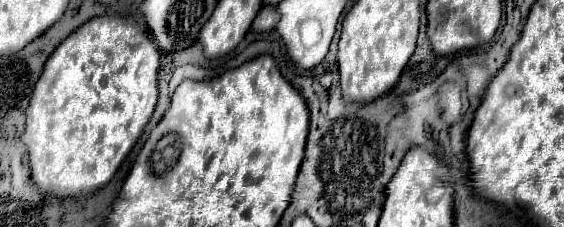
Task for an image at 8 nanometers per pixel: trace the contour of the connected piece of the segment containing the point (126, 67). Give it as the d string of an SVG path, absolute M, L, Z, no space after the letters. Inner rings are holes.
M99 16L93 18L89 22L85 22L81 28L77 28L71 36L67 36L57 48L55 52L49 56L49 60L45 62L43 74L39 76L33 94L31 94L31 102L27 108L27 126L23 132L23 142L29 150L29 166L31 166L31 178L37 184L37 188L45 194L53 194L57 198L75 198L79 194L91 194L99 188L103 188L117 172L117 168L121 166L121 162L125 160L125 156L131 152L133 144L139 140L145 124L151 120L151 114L155 110L157 104L157 74L159 74L159 64L161 64L161 52L157 50L157 44L153 42L153 38L139 30L133 18L123 18L123 16Z

